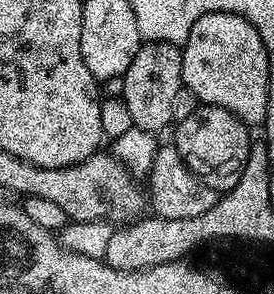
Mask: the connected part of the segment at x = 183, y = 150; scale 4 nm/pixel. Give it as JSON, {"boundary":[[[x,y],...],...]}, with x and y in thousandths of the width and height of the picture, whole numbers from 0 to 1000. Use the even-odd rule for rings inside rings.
{"boundary":[[[734,357],[679,408],[642,422],[646,449],[624,473],[628,497],[661,524],[668,551],[770,643],[818,656],[872,616],[901,561],[916,497],[912,435],[810,364]]]}

